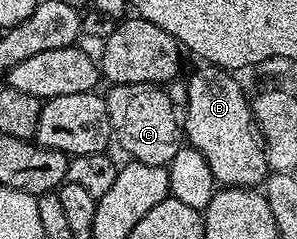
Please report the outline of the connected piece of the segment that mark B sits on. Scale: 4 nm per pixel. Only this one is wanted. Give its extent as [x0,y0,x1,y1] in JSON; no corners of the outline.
[184,63,268,188]

